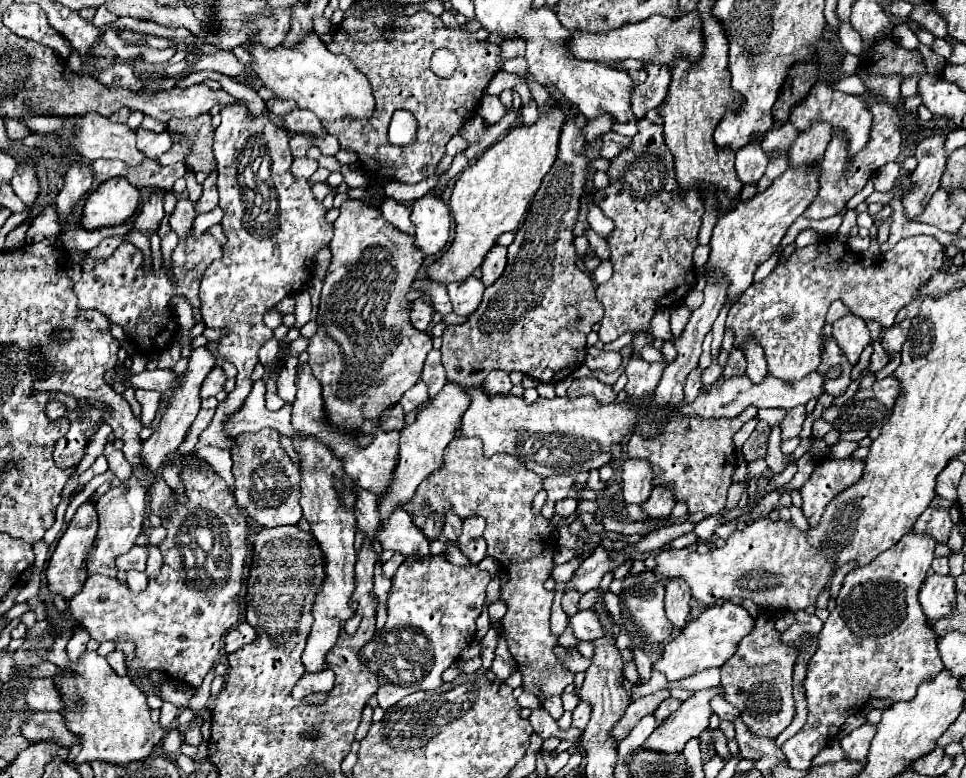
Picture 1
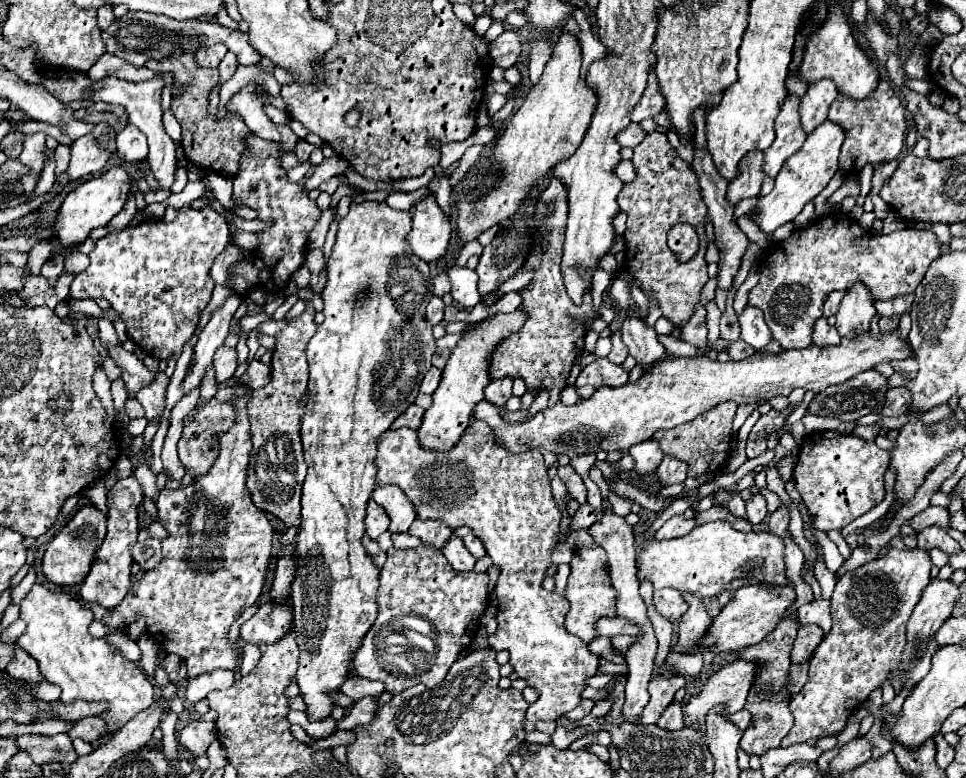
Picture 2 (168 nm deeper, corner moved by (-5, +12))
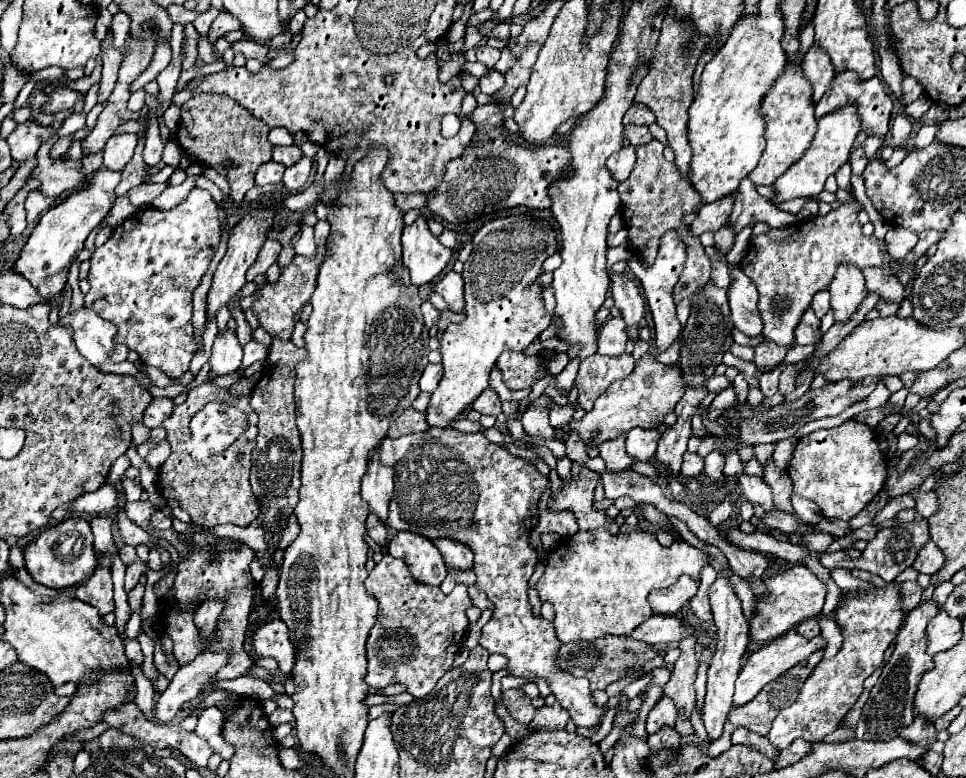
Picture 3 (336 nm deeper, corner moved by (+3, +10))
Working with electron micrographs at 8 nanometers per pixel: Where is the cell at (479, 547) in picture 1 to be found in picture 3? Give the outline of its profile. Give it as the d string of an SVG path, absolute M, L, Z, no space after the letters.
M447 538L433 540L433 544L439 548L447 570L469 570L473 566L471 550L465 544L459 544L459 542L447 540Z

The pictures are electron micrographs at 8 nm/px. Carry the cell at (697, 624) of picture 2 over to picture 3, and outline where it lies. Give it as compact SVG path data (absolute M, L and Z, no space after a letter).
M685 638L679 642L681 656L675 662L671 680L665 684L663 692L671 696L677 710L683 710L683 718L691 720L691 712L695 708L695 672L697 672L697 656L695 656L695 638Z

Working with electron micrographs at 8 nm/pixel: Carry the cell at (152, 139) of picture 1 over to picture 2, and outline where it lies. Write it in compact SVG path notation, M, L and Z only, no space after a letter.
M125 126L117 134L119 142L119 158L127 162L145 160L147 158L147 138L143 138L143 132L137 126Z

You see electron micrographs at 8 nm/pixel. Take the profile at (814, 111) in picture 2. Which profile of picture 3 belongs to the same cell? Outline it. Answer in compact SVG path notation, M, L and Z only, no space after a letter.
M817 42L805 54L803 72L805 72L805 76L809 78L809 82L813 86L813 100L819 102L821 96L825 94L825 90L829 88L829 84L835 76L835 70L833 70L829 54L823 48L819 48Z

